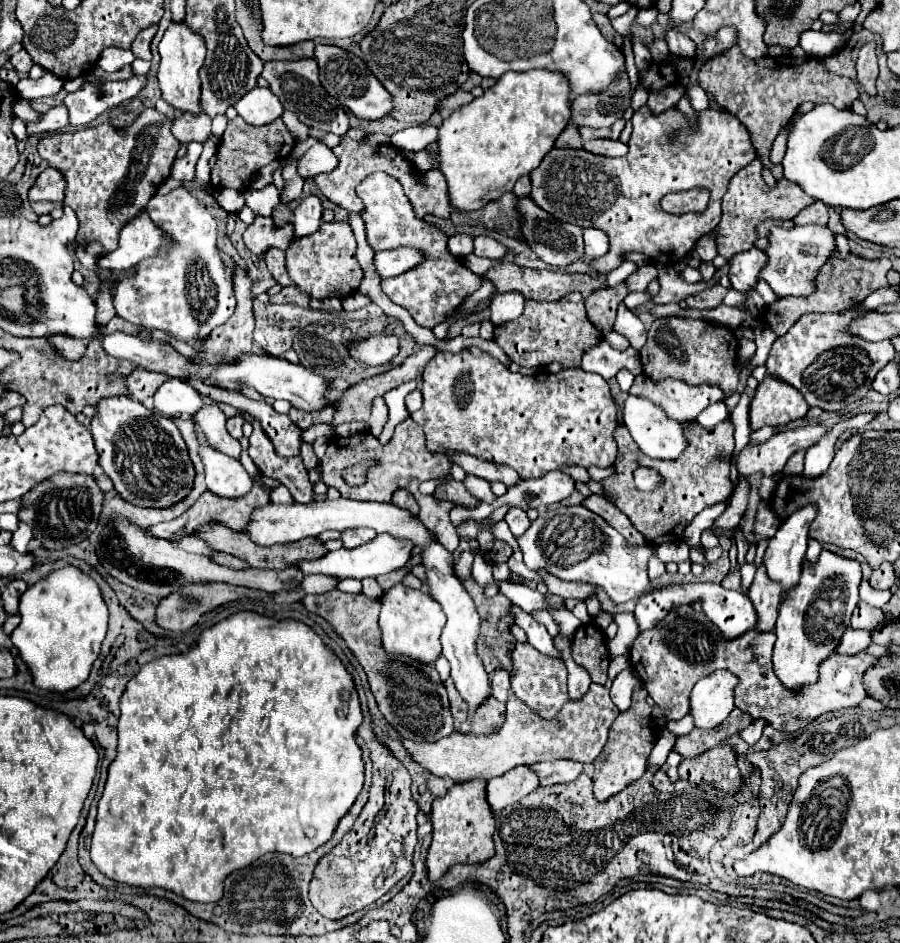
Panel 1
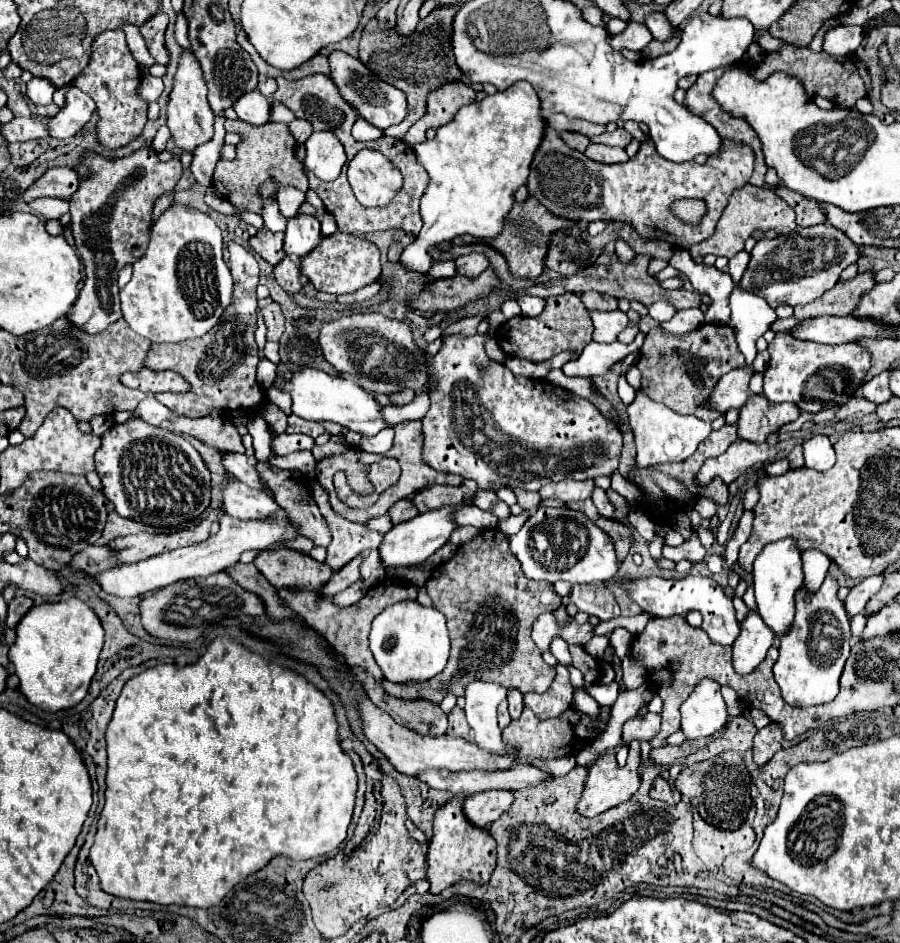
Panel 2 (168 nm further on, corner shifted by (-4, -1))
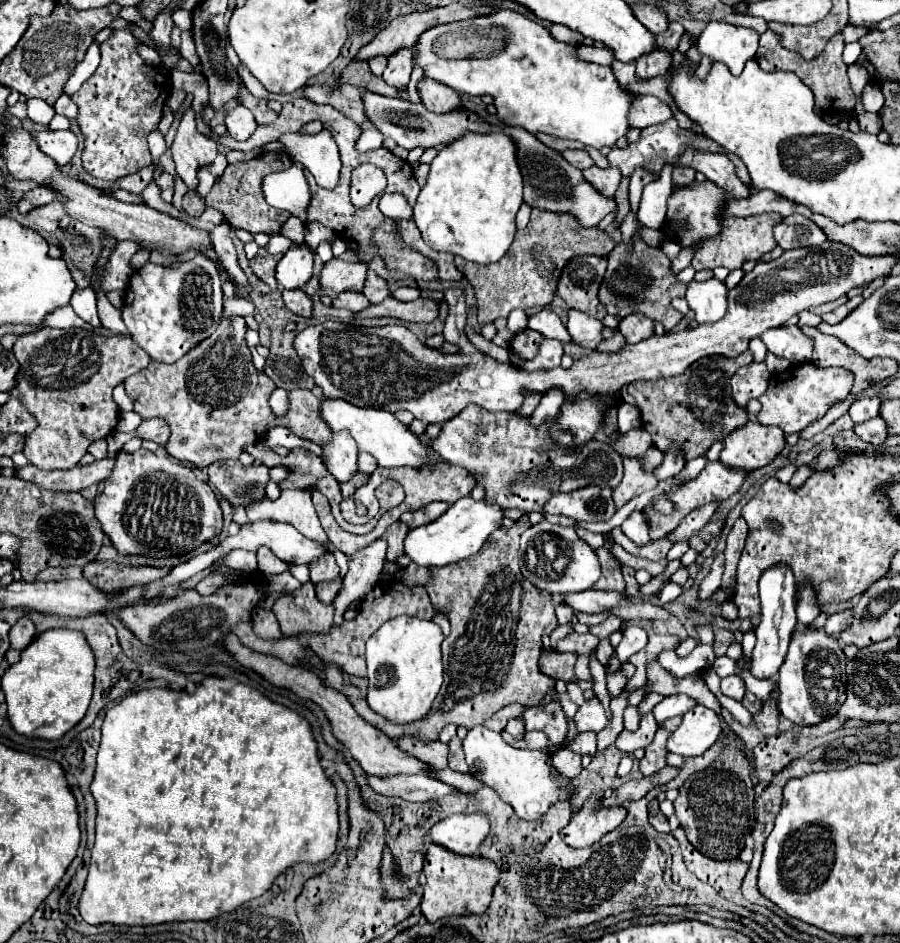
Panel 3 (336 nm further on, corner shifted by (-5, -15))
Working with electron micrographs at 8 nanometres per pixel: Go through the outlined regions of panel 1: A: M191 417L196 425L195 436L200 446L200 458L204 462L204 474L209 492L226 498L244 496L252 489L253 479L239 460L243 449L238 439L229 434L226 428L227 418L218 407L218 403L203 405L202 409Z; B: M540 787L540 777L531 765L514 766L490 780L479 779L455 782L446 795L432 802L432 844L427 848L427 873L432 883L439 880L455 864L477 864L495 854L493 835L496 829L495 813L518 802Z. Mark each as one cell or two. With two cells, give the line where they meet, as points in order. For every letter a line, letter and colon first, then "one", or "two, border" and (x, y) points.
A: two, border (196, 426), (211, 444), (227, 455), (238, 458)
B: two, border (487, 781), (485, 786), (486, 799), (494, 813)

